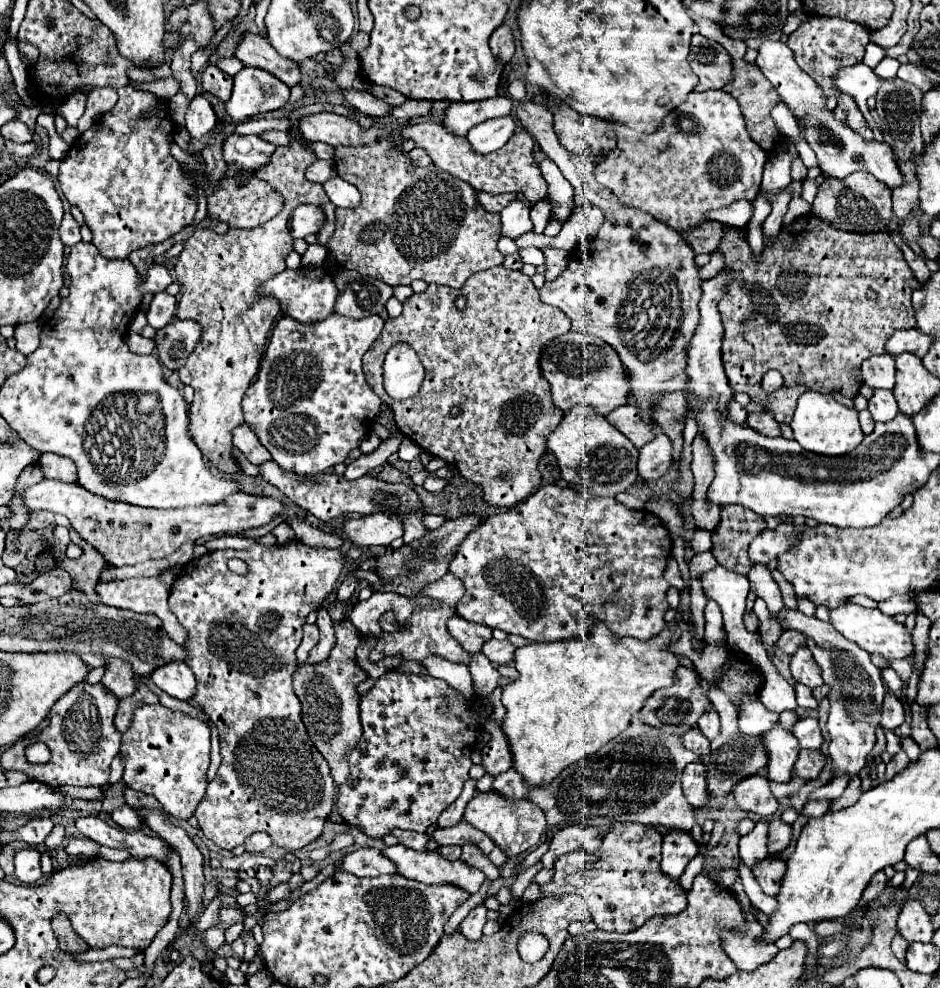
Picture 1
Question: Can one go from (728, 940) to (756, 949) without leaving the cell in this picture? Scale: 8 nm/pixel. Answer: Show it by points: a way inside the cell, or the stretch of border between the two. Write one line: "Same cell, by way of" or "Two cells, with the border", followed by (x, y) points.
Same cell, by way of (740, 952)

